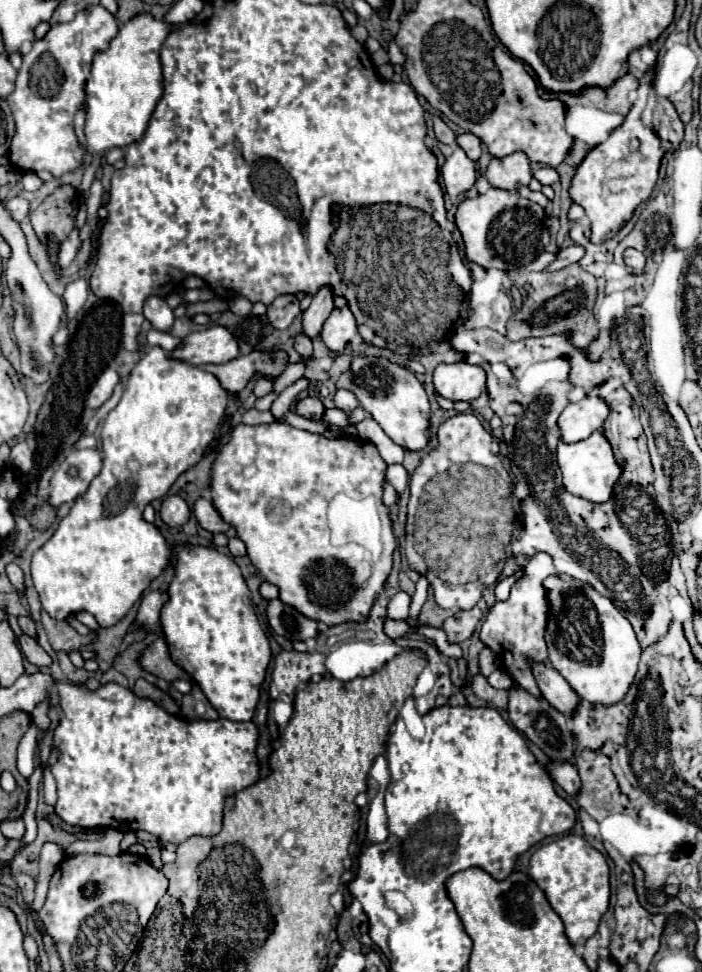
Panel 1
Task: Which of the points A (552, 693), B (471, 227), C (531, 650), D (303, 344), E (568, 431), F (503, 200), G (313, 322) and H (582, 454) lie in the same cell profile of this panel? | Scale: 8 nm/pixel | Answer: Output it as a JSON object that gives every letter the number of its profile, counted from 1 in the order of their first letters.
{"A":1,"B":2,"C":3,"D":4,"E":5,"F":2,"G":6,"H":7}

